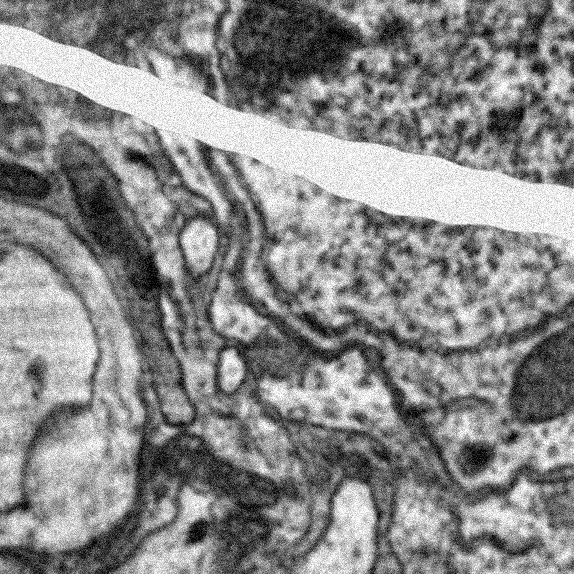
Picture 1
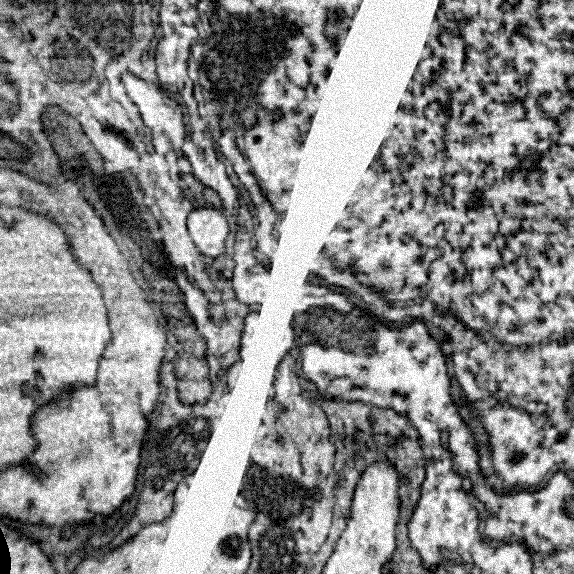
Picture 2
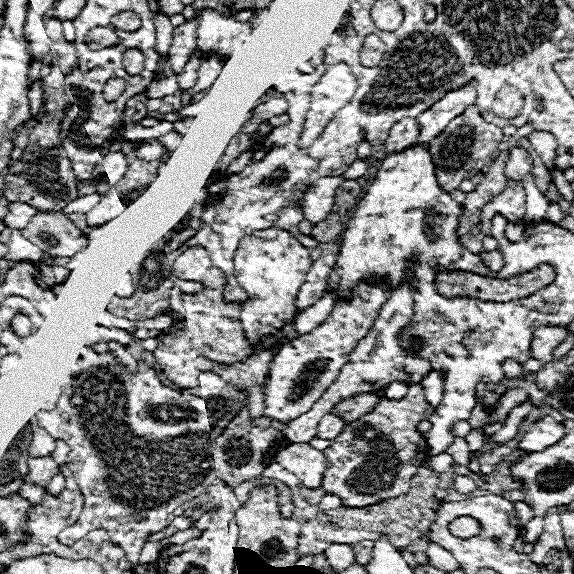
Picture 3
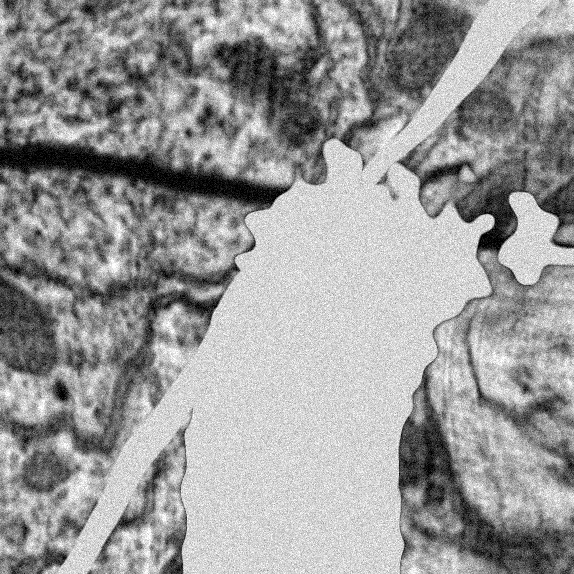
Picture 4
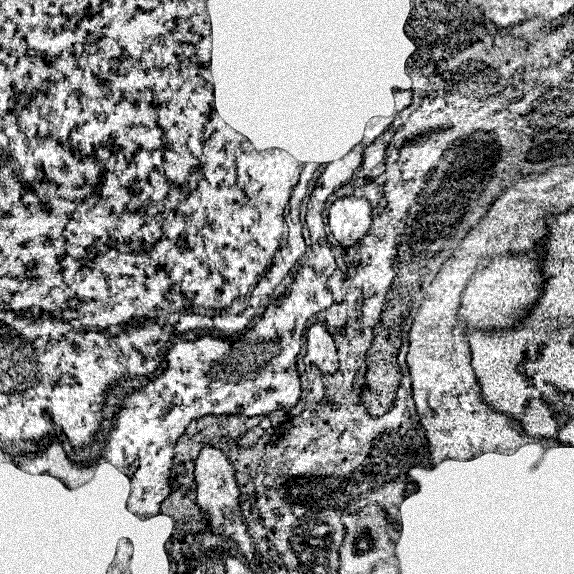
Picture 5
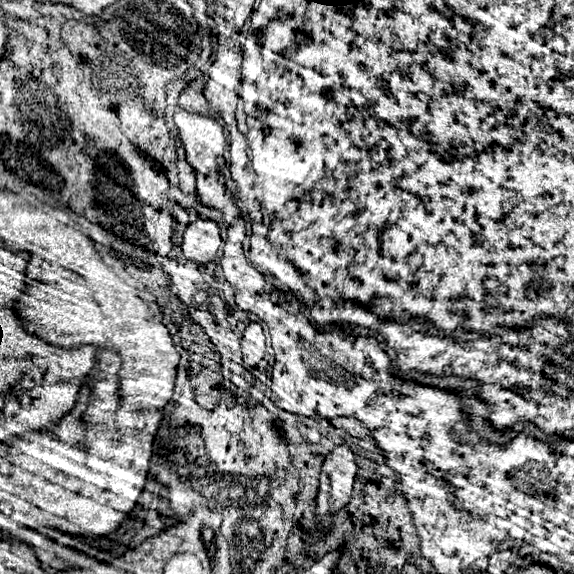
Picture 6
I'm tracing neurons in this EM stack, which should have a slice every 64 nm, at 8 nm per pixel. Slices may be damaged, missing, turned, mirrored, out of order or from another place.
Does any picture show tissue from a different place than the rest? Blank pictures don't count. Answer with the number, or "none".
3

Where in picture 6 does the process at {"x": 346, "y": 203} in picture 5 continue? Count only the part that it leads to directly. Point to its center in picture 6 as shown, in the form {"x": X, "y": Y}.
{"x": 203, "y": 238}

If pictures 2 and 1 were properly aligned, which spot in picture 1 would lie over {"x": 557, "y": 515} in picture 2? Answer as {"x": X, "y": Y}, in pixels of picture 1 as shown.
{"x": 527, "y": 514}

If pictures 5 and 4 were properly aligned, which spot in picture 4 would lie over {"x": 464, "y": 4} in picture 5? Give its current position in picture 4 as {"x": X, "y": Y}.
{"x": 444, "y": 20}

